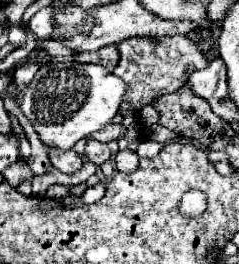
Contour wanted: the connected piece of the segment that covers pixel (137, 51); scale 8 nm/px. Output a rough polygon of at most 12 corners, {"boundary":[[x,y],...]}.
{"boundary":[[188,37],[126,39],[120,149],[144,137],[140,109],[208,61]]}

